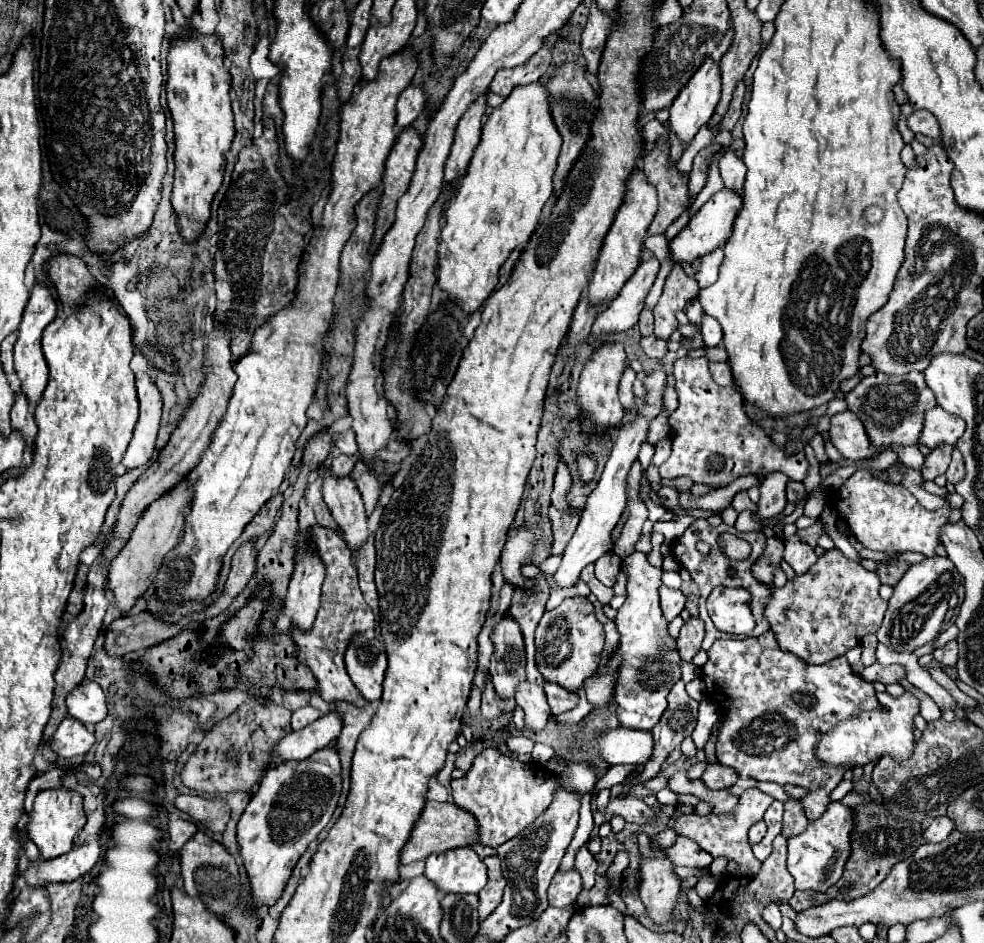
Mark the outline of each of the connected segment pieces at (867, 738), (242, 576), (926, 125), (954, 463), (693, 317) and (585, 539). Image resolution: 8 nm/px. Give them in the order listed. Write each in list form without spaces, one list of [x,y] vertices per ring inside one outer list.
[[[889,692],[877,694],[879,704],[885,708],[885,712],[861,712],[859,716],[851,720],[839,722],[817,746],[817,758],[829,764],[869,764],[873,760],[879,760],[885,754],[891,754],[893,758],[909,758],[914,749],[913,716],[919,712],[919,702],[911,692],[905,692],[903,696],[893,698]]]
[[[243,544],[231,560],[231,572],[229,572],[229,578],[225,582],[221,596],[217,598],[217,604],[211,604],[211,606],[219,606],[217,614],[229,608],[231,602],[247,588],[253,572],[255,572],[255,546]]]
[[[915,110],[909,118],[907,118],[907,126],[917,134],[925,134],[929,138],[933,138],[935,142],[941,140],[941,128],[939,128],[939,122],[937,118],[929,112],[929,110]]]
[[[953,450],[953,460],[951,460],[945,476],[951,484],[957,484],[957,482],[961,482],[961,478],[965,478],[965,464],[963,464],[963,456],[959,450]]]
[[[691,300],[685,308],[685,314],[689,316],[689,322],[691,324],[701,324],[701,314],[703,314],[703,308],[699,306],[697,300]]]
[[[661,370],[657,372],[651,372],[649,378],[643,382],[643,386],[647,388],[647,406],[643,410],[643,414],[635,414],[635,418],[627,418],[623,422],[623,426],[617,430],[617,438],[615,438],[615,444],[613,444],[613,452],[605,464],[605,470],[601,474],[601,480],[597,484],[597,488],[587,496],[587,504],[583,508],[583,514],[581,514],[581,522],[575,530],[575,536],[573,540],[569,542],[569,546],[565,548],[563,552],[563,562],[559,566],[559,570],[553,574],[555,580],[559,582],[561,588],[565,586],[573,586],[581,574],[581,570],[595,562],[599,556],[603,556],[605,552],[609,552],[611,548],[611,530],[615,528],[615,524],[619,522],[623,510],[625,510],[625,502],[627,502],[627,494],[625,494],[625,478],[629,474],[629,466],[633,466],[633,462],[637,460],[637,454],[639,454],[639,448],[641,444],[645,442],[645,436],[647,436],[647,430],[649,430],[649,422],[653,416],[659,414],[663,402],[661,402],[661,396],[663,396],[663,386],[667,382],[667,376],[663,376]]]

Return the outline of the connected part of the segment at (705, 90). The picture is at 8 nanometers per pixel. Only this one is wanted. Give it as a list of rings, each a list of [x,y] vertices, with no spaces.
[[[705,58],[705,62],[697,68],[697,74],[693,74],[693,78],[685,84],[685,90],[681,90],[681,94],[677,94],[677,98],[669,106],[669,112],[671,112],[669,124],[677,132],[677,136],[683,140],[685,146],[691,142],[691,138],[697,134],[697,130],[709,122],[719,98],[721,98],[719,62],[713,62],[711,58]]]

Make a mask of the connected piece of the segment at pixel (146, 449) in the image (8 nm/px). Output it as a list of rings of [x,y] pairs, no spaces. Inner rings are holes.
[[[137,372],[137,396],[139,396],[139,422],[135,426],[129,448],[123,456],[123,464],[127,470],[143,466],[155,448],[157,430],[161,424],[161,392],[157,384],[145,372]]]

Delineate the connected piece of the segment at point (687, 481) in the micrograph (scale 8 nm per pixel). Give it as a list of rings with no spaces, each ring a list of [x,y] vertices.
[[[681,476],[681,478],[673,478],[672,480],[662,479],[661,484],[664,486],[671,486],[671,488],[675,488],[675,490],[679,490],[679,492],[685,492],[685,490],[689,490],[695,482],[693,482],[693,478]]]

